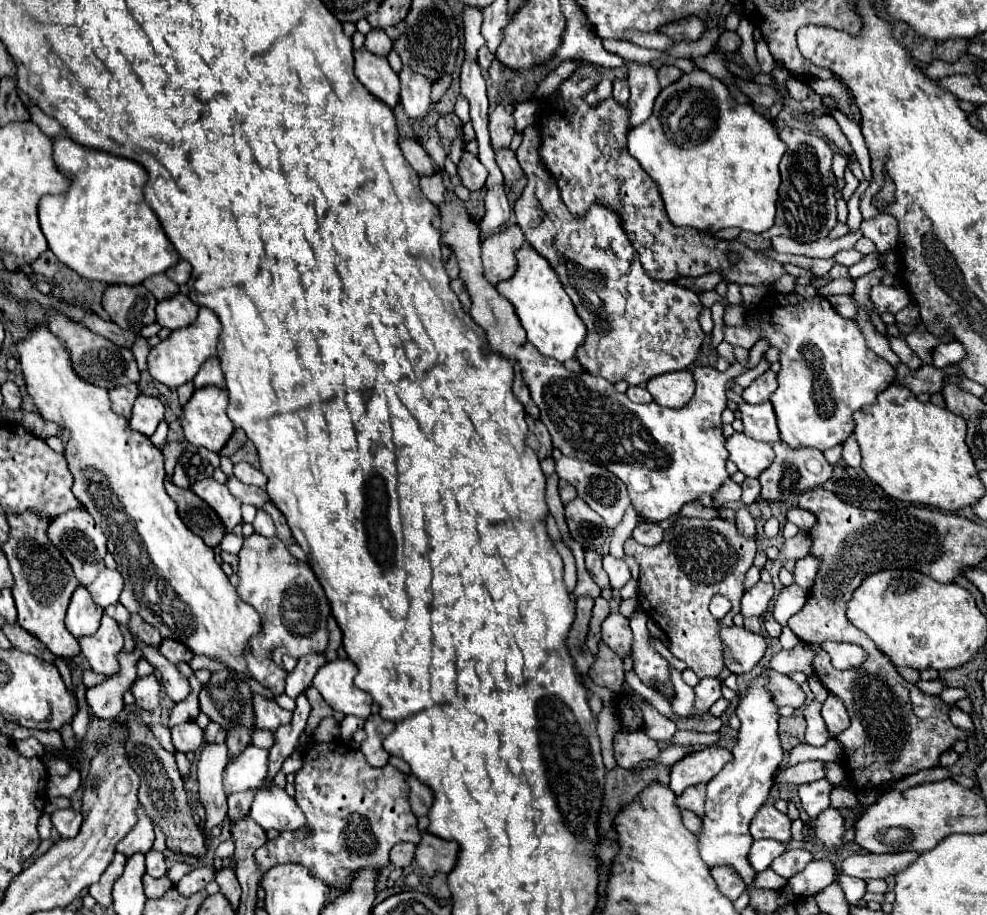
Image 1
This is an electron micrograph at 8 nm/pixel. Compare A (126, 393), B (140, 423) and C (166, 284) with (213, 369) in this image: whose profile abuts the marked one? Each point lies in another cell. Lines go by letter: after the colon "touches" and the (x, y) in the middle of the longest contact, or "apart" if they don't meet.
A: apart
B: apart
C: apart

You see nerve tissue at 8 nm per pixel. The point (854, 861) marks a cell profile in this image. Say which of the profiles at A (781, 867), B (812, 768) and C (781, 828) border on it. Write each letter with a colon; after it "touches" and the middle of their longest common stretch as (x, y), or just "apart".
A: apart
B: apart
C: apart

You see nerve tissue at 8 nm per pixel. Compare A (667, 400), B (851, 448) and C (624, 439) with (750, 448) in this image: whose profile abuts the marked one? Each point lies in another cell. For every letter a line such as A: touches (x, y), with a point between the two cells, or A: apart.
A: apart
B: apart
C: touches (727, 449)

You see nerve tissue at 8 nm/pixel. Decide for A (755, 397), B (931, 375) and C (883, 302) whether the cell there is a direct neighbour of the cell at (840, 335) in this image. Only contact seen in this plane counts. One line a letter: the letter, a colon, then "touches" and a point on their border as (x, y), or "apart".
A: touches (777, 387)
B: touches (895, 373)
C: apart

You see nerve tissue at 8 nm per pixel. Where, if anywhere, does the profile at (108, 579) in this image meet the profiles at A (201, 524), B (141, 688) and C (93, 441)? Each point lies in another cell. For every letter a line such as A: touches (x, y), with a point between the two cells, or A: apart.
A: apart
B: apart
C: touches (123, 582)

